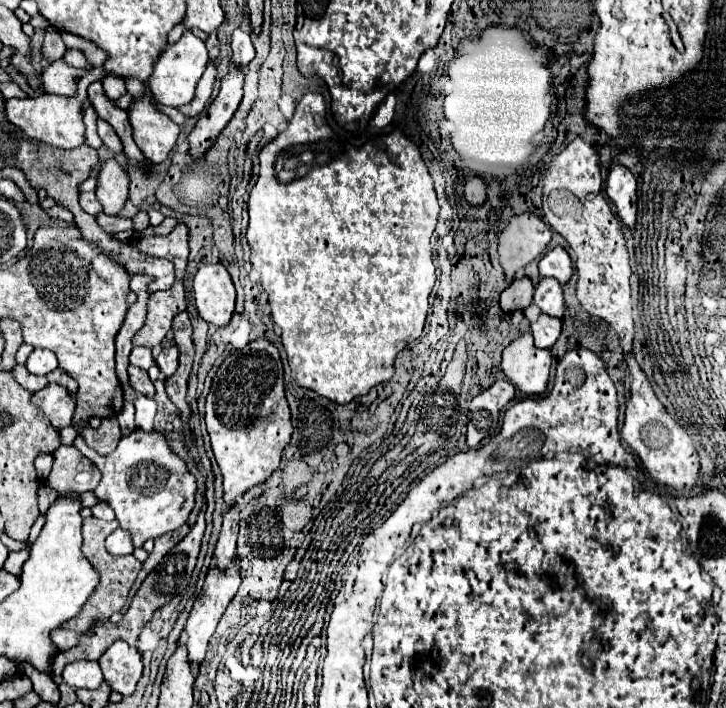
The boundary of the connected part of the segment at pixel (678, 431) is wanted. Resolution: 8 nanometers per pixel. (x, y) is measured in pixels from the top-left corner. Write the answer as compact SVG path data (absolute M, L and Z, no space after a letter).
M645 375L641 379L643 381L635 381L629 385L629 399L621 437L639 455L641 463L653 479L681 493L689 493L693 491L693 485L699 477L699 455L695 451L695 445L685 429L667 413L663 403L653 393L653 387L645 381Z

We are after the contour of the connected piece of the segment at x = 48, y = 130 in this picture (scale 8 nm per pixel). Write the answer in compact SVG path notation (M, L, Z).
M95 67L89 71L85 77L79 79L77 83L77 97L63 97L63 95L37 95L37 97L25 97L25 99L7 99L5 101L5 117L9 123L19 127L27 137L37 139L41 143L47 143L51 147L59 149L75 149L85 143L85 125L83 125L83 115L81 115L81 103L87 99L87 85L91 81L101 81L107 75L107 69Z

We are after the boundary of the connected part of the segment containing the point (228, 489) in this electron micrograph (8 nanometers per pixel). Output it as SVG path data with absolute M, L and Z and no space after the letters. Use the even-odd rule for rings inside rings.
M267 339L251 341L245 351L235 351L221 363L207 395L205 423L223 475L223 499L227 507L233 507L239 495L267 481L279 469L283 447L293 433L283 393L283 365L277 349Z

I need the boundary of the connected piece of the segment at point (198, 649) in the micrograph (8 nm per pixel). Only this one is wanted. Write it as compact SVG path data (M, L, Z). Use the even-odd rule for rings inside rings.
M237 559L233 561L233 565L229 565L229 569L225 569L225 573L221 573L221 577L217 577L217 573L213 573L213 571L207 573L203 591L195 599L195 605L193 605L191 615L187 619L187 625L185 625L185 633L187 633L185 645L187 645L187 653L189 653L189 663L191 665L201 665L203 663L205 651L207 651L207 643L209 643L211 635L215 633L215 627L217 627L219 619L223 617L229 601L235 597L235 593L239 589L239 583L241 583L241 577L239 577L239 563L237 563Z

